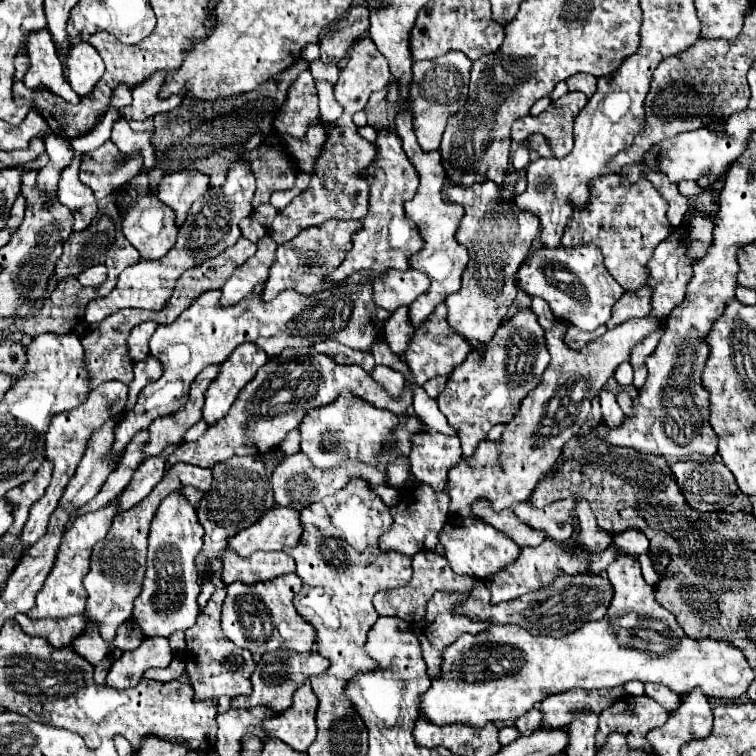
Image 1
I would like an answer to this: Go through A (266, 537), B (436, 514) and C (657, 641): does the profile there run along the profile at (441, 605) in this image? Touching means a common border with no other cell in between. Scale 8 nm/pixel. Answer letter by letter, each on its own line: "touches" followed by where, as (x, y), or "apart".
A: apart
B: apart
C: touches (454, 642)

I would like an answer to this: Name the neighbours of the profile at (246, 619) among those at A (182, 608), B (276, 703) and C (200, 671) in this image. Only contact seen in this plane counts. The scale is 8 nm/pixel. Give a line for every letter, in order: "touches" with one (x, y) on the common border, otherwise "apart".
A: apart
B: touches (287, 650)
C: touches (225, 635)

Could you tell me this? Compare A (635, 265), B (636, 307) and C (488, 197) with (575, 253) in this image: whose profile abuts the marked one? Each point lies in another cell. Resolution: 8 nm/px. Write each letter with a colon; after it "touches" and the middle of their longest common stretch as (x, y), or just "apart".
A: touches (602, 261)
B: touches (612, 306)
C: touches (516, 272)

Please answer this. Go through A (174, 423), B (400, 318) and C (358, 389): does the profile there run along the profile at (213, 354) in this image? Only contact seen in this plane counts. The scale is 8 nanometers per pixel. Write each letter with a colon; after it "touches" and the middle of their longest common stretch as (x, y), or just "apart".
A: touches (187, 399)
B: touches (382, 324)
C: touches (288, 348)

